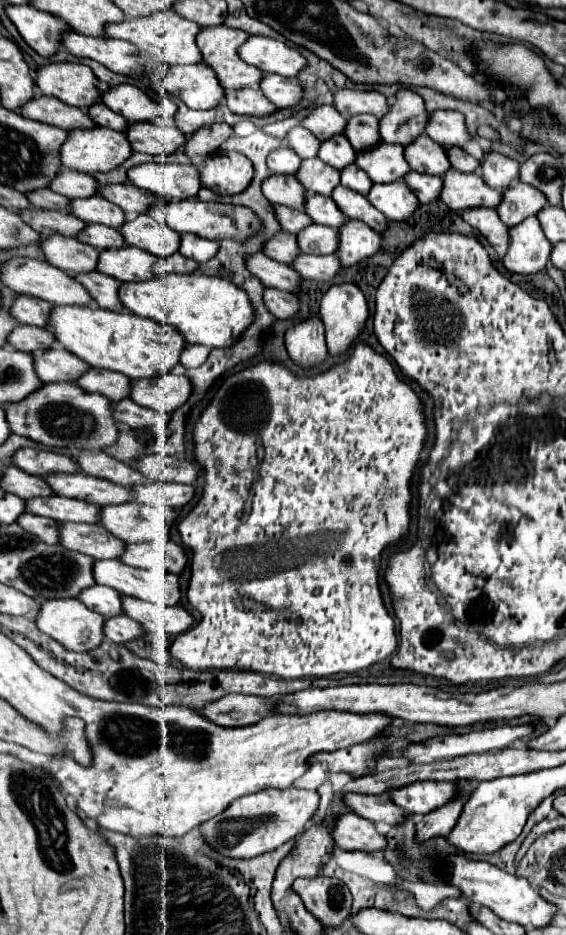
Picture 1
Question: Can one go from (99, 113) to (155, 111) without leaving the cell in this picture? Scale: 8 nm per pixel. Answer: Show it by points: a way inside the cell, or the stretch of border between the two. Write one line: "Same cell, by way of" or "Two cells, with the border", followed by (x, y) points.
Two cells, with the border (100, 101), (114, 111), (114, 113), (125, 117), (129, 123)

